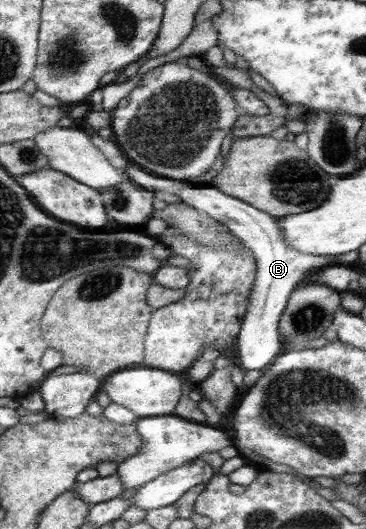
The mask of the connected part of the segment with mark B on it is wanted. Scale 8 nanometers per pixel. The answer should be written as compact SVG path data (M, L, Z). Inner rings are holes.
M133 162L123 171L126 173L127 180L145 190L152 193L175 194L182 203L205 211L211 218L224 224L234 236L253 251L257 259L257 278L251 289L250 308L238 336L240 368L244 371L259 370L262 372L269 367L284 350L279 334L279 322L291 293L297 285L309 281L317 271L323 272L327 267L341 264L334 261L336 256L317 256L293 250L284 239L278 217L271 216L252 204L243 203L237 198L228 196L215 186L207 185L197 188L195 183L191 184L189 181L169 180L169 178L154 175Z

